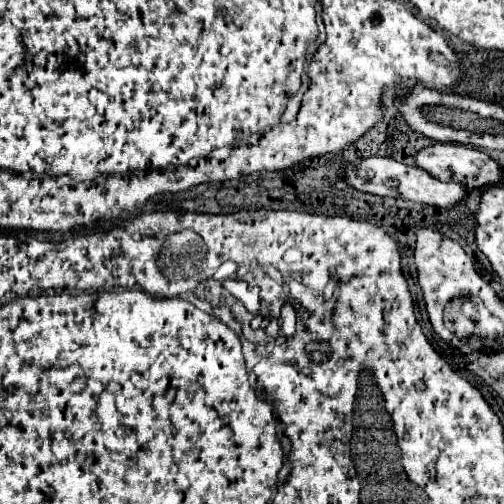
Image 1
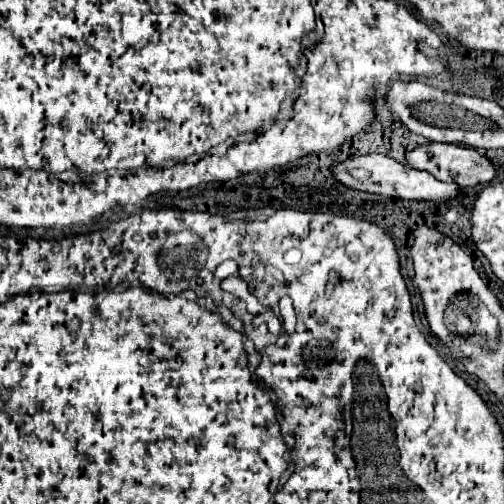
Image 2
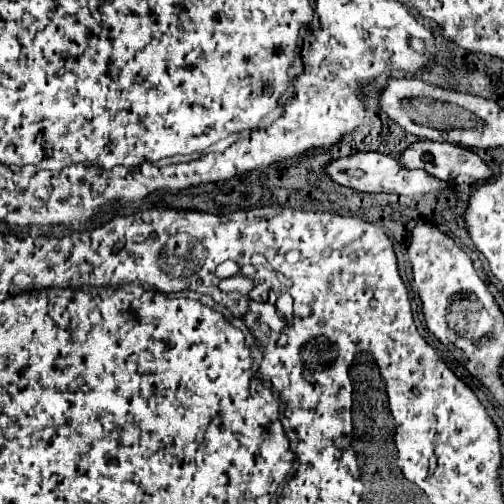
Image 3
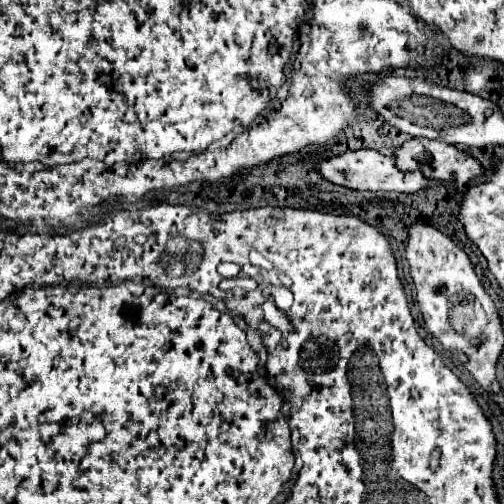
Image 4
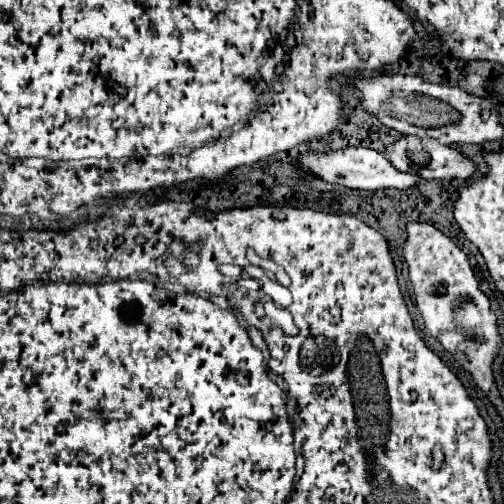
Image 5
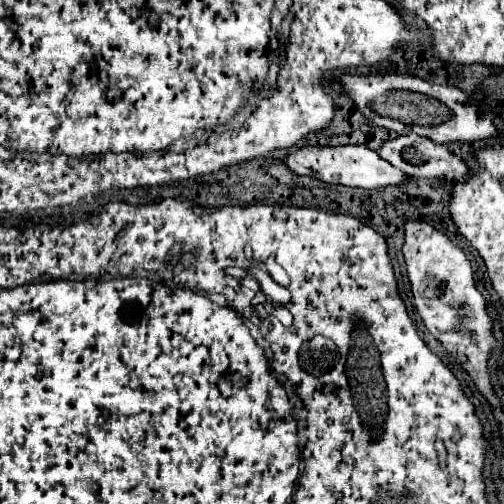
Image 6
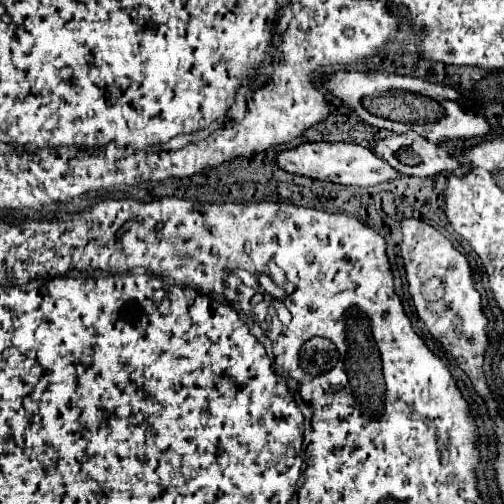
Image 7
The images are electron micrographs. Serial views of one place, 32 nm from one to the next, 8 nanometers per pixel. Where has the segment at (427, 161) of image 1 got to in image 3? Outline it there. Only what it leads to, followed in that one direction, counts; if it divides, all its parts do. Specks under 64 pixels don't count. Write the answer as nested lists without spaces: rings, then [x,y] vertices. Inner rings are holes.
[[[418,140],[412,142],[398,158],[400,166],[404,168],[420,168],[426,174],[444,180],[444,182],[454,182],[454,184],[474,184],[478,180],[488,180],[492,176],[492,170],[484,164],[484,160],[480,160],[474,152],[464,150],[456,144],[448,144],[448,142],[432,142],[432,140]]]

